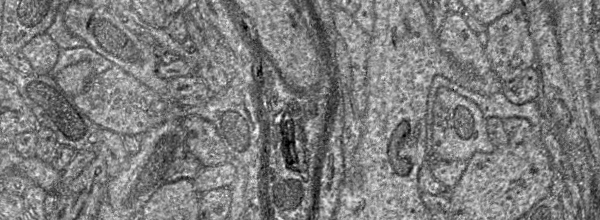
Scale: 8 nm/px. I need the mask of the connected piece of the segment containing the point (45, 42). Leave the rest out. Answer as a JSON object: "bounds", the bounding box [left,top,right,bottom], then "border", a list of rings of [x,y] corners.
{"bounds":[20,33,60,75],"border":[[[46,33],[32,38],[20,50],[30,62],[33,73],[36,75],[48,75],[55,66],[60,48]]]}

